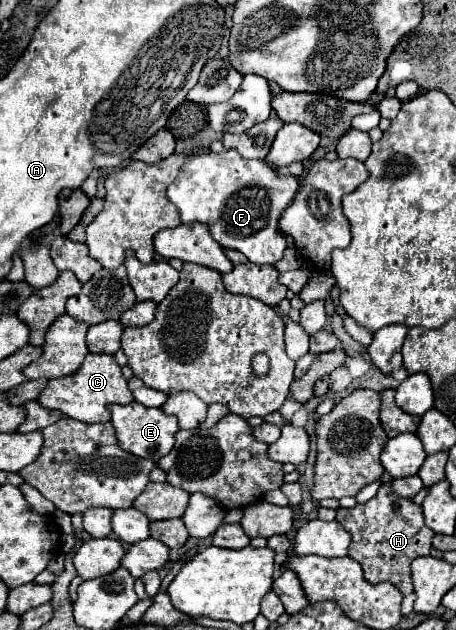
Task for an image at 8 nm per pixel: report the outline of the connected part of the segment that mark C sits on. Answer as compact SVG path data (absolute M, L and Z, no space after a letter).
M89 353L81 365L81 369L75 371L75 375L65 375L57 379L49 379L47 387L39 395L39 405L47 409L57 409L65 417L71 417L75 421L83 423L103 423L109 421L111 413L107 411L107 405L127 405L133 401L131 391L127 389L127 379L121 375L121 367L117 365L113 355L93 355Z

